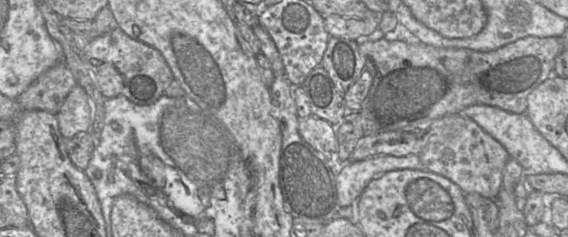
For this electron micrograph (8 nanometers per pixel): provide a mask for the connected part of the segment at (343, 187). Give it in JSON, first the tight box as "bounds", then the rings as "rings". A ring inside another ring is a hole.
{"bounds":[336,155,428,206],"rings":[[[379,155],[363,161],[349,161],[336,176],[339,206],[355,205],[373,179],[386,172],[403,169],[428,171],[418,155],[403,157]]]}

